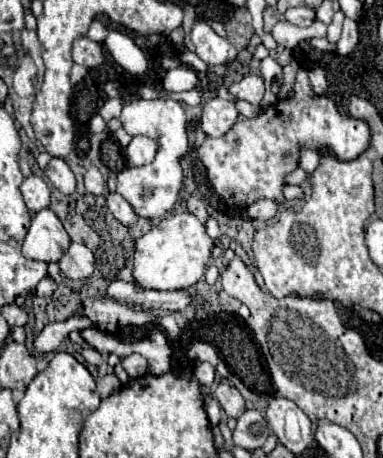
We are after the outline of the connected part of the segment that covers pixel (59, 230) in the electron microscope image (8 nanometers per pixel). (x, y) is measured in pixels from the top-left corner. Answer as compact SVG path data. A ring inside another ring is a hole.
M46 208L32 216L32 226L22 246L22 252L28 260L40 260L46 264L58 262L68 246L70 236L52 210Z

